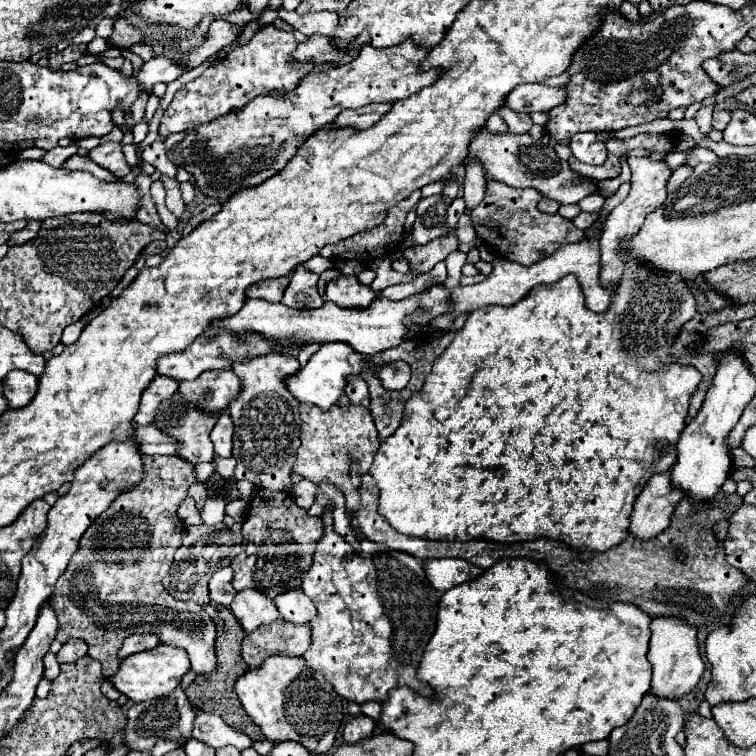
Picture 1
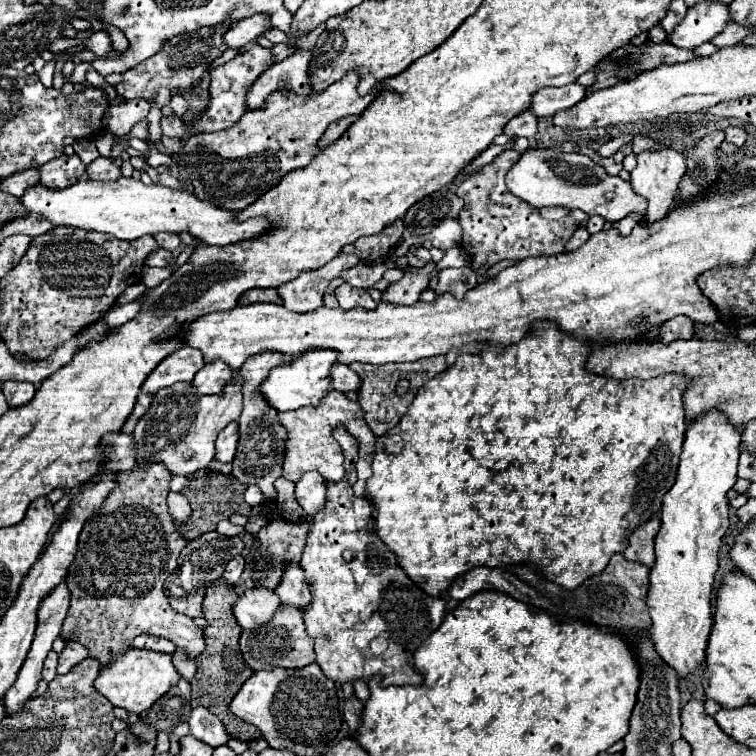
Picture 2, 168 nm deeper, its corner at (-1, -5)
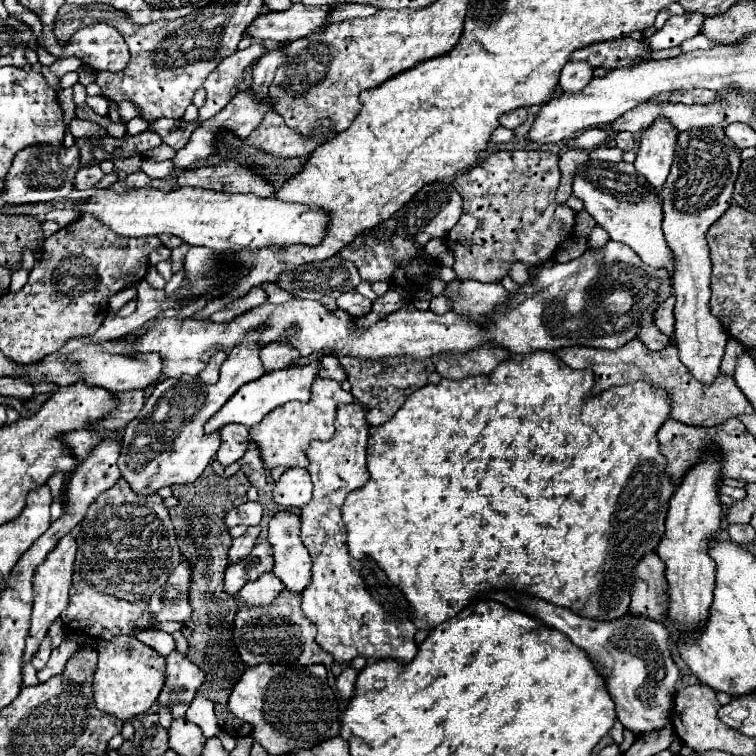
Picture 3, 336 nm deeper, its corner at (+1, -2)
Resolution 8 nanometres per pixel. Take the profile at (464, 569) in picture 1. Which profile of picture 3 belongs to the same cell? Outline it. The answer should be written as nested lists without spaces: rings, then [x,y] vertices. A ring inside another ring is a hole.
[[[516,594],[512,596],[530,614],[544,620],[550,628],[566,634],[576,646],[580,646],[588,654],[588,658],[596,664],[598,674],[606,682],[606,688],[616,704],[618,720],[636,736],[650,730],[660,730],[670,722],[678,668],[670,656],[670,632],[664,624],[646,618],[634,618],[630,614],[616,622],[594,622],[544,600],[524,598]]]

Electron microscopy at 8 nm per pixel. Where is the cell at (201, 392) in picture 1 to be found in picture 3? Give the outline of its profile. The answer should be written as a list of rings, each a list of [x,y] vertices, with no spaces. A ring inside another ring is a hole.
[[[216,352],[216,354],[210,358],[210,362],[206,364],[206,368],[204,368],[198,376],[200,376],[206,384],[214,384],[216,378],[218,378],[218,370],[220,370],[220,366],[222,366],[222,362],[224,362],[226,356],[228,356],[226,352]]]

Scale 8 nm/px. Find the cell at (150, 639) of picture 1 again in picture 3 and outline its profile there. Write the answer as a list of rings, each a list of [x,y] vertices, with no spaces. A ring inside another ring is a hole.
[[[142,630],[136,634],[136,638],[146,646],[150,646],[152,650],[156,650],[160,656],[168,656],[174,650],[172,636],[162,630]]]

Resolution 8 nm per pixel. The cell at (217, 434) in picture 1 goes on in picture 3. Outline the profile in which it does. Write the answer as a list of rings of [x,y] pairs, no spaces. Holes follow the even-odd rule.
[[[228,424],[220,430],[220,450],[218,450],[218,462],[222,466],[234,464],[240,460],[240,456],[244,456],[250,436],[248,436],[248,428],[240,426],[240,424]]]

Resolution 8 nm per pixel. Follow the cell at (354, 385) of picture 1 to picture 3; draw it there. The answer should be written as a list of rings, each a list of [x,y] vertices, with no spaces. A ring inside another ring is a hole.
[[[322,356],[320,358],[320,376],[322,378],[332,378],[336,382],[344,382],[346,380],[346,372],[340,366],[336,356]]]

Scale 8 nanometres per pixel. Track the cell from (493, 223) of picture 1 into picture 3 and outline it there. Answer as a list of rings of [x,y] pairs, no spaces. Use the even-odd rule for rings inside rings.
[[[514,150],[514,152],[492,152],[486,160],[454,178],[454,188],[464,198],[464,212],[458,224],[446,234],[446,246],[454,254],[454,270],[460,280],[498,282],[502,280],[514,262],[536,266],[536,262],[554,260],[554,252],[574,228],[574,212],[566,204],[556,202],[560,170],[558,154],[544,150]],[[538,194],[544,194],[544,212]]]

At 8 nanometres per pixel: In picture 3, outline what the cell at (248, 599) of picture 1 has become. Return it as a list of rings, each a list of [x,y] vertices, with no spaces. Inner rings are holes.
[[[266,572],[258,580],[248,582],[238,592],[238,600],[248,606],[266,606],[266,604],[272,604],[284,590],[286,590],[284,584],[272,572]]]

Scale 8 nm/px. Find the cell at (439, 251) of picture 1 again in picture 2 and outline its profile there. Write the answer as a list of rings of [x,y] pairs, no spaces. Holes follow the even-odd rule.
[[[428,261],[422,267],[410,267],[408,271],[404,271],[404,277],[396,283],[392,283],[384,295],[382,301],[390,301],[390,303],[400,303],[400,305],[412,305],[420,299],[420,293],[428,287],[430,275],[436,269],[436,261]]]

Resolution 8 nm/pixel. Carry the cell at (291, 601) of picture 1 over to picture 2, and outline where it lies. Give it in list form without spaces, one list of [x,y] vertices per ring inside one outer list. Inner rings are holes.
[[[294,563],[290,567],[286,567],[286,573],[284,573],[284,577],[282,577],[282,581],[274,593],[280,597],[282,603],[294,605],[296,609],[302,609],[302,611],[312,601],[304,571],[300,569],[300,565],[294,565]]]

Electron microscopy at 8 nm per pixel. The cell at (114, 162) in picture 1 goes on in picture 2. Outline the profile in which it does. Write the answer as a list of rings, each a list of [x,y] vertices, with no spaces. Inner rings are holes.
[[[96,157],[86,171],[90,179],[98,179],[98,181],[118,181],[122,177],[120,167],[110,157]]]

